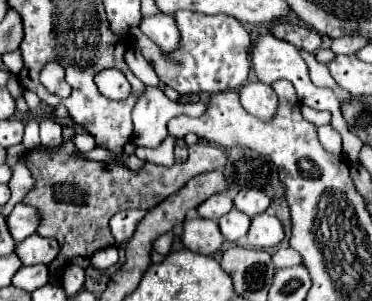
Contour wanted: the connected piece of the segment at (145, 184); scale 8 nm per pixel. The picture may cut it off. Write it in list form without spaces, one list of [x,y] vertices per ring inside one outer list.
[[[72,126],[62,128],[62,142],[56,148],[38,146],[26,154],[26,166],[32,172],[34,188],[24,196],[22,204],[28,204],[38,210],[40,226],[36,234],[56,238],[60,244],[60,254],[54,262],[48,264],[50,284],[60,284],[62,270],[70,264],[72,258],[84,256],[90,258],[94,252],[114,246],[114,236],[110,234],[108,220],[120,210],[128,208],[154,208],[170,194],[178,192],[192,176],[200,172],[218,170],[224,166],[226,152],[214,144],[198,142],[190,146],[190,158],[184,164],[176,164],[172,168],[156,166],[146,162],[138,172],[130,170],[118,162],[96,162],[82,158],[78,148],[74,146],[76,130]]]

